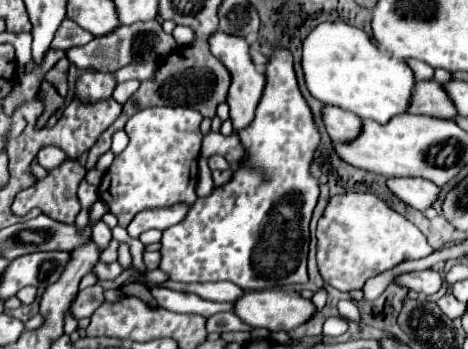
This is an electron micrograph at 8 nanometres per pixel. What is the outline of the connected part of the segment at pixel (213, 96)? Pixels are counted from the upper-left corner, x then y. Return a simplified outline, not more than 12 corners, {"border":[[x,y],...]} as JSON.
{"border":[[206,39],[176,49],[88,153],[94,169],[126,121],[154,105],[212,119],[230,73]]}

